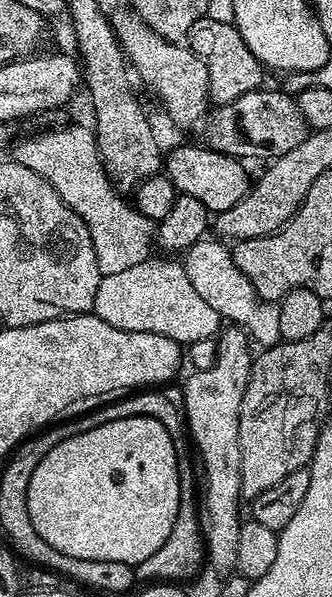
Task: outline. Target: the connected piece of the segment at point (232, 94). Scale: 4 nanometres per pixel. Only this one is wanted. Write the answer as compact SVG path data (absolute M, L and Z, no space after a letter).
M206 16L191 26L185 40L187 46L203 58L207 66L209 98L214 105L234 101L245 93L256 91L264 83L264 65L251 54L233 24L218 22Z

